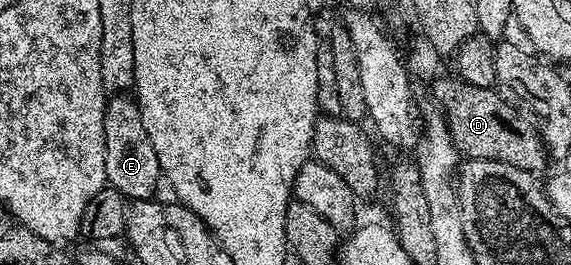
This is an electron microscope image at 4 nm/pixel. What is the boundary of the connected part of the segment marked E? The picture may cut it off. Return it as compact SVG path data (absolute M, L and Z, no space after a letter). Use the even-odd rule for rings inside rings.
M126 95L113 96L106 105L104 119L105 177L107 184L116 188L127 200L151 198L162 177L159 159L144 127L137 102Z

